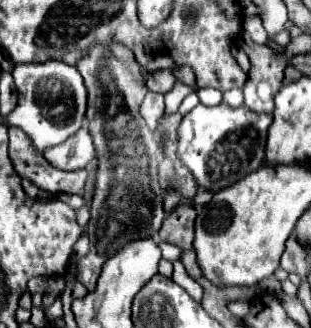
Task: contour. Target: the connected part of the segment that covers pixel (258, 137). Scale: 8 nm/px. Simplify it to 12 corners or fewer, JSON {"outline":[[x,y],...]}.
{"outline":[[199,104],[177,130],[197,186],[261,166],[271,114]]}

